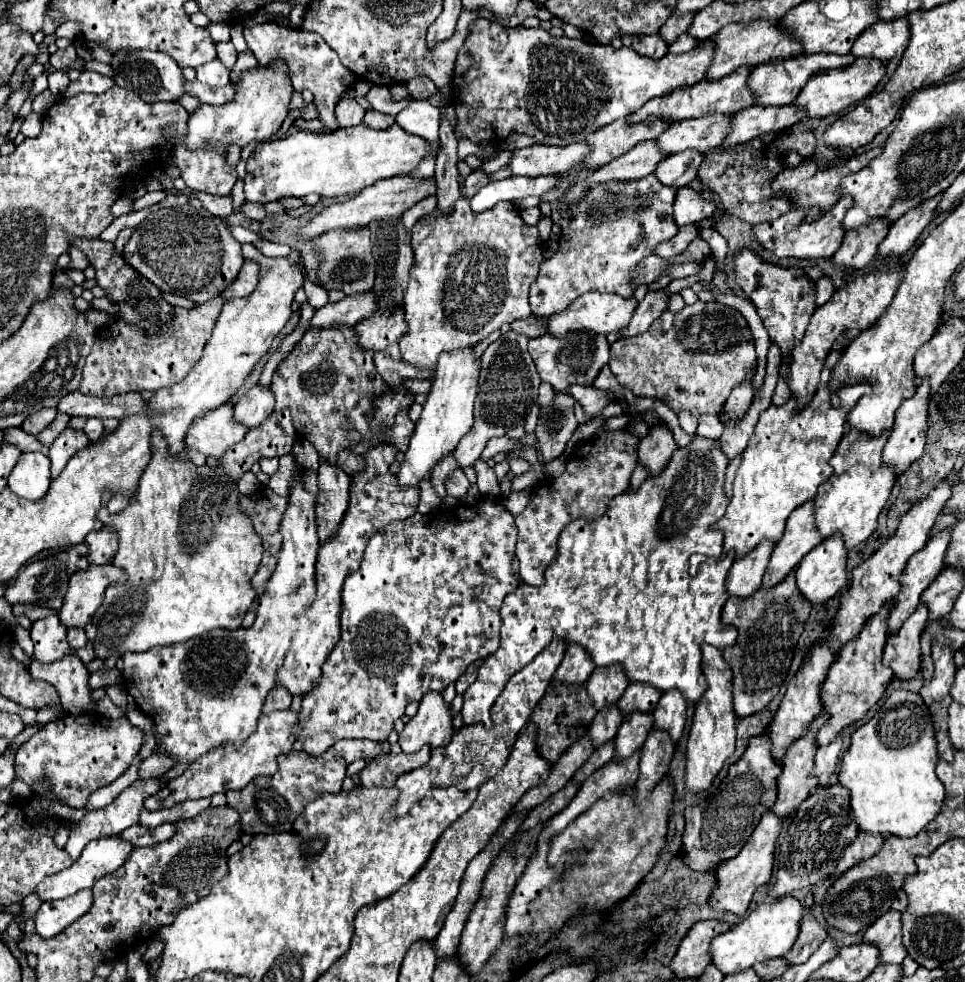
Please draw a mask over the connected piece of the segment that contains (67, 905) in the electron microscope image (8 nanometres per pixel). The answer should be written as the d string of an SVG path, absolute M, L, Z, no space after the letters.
M81 890L69 898L63 900L51 900L43 902L37 916L35 916L35 926L37 934L41 938L53 938L61 930L65 930L69 924L73 924L79 916L83 916L91 908L91 890Z

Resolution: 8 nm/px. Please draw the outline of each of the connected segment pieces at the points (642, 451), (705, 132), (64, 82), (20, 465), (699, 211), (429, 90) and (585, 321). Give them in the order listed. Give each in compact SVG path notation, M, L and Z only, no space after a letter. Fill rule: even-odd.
M655 426L651 428L651 434L639 442L639 464L649 470L649 476L659 476L677 448L671 430L667 426Z
M717 114L669 124L669 128L657 138L657 148L667 156L689 148L697 152L713 150L727 136L729 122L731 122L729 116Z
M51 72L49 74L49 90L51 90L51 94L55 96L55 98L59 98L63 92L65 92L65 88L69 86L69 78L67 78L67 74L65 72Z
M41 452L21 454L9 474L9 488L25 500L39 502L51 486L51 462Z
M681 188L677 192L673 208L675 208L675 212L673 212L675 224L685 226L685 224L699 224L701 220L709 218L711 212L715 210L715 204L705 202L701 198L701 194L691 188Z
M415 76L411 80L405 80L401 82L401 86L407 90L407 94L415 100L423 100L423 98L429 98L431 94L437 92L435 84L431 80L427 80L427 76Z
M587 292L583 296L579 296L577 300L573 300L573 304L559 312L553 314L549 318L543 318L543 326L547 330L547 334L563 338L569 332L591 332L591 334L609 334L609 332L617 332L619 328L627 326L633 310L635 310L637 302L633 298L621 298L617 294L597 294L597 292Z

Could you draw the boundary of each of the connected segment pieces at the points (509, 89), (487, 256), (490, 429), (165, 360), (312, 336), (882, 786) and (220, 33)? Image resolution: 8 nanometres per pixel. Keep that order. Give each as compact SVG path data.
M477 18L459 50L455 74L451 80L453 106L457 112L455 134L469 138L477 145L493 144L494 130L499 138L507 138L511 132L531 134L535 142L547 146L569 146L583 142L591 132L637 112L647 100L655 96L667 96L681 86L697 84L705 76L711 56L713 48L705 46L693 48L687 54L667 54L659 60L651 60L639 56L627 46L615 50L613 46L587 44L567 36L551 36L541 28L507 28L499 22Z
M459 198L457 204L453 206L453 210L441 214L441 212L433 212L429 216L425 216L425 220L419 220L415 226L413 226L413 252L415 252L415 264L411 268L411 280L409 280L409 288L405 292L405 322L409 326L409 332L403 340L403 348L401 348L401 358L405 364L411 364L411 366L417 366L421 370L431 370L435 372L437 368L437 360L439 360L439 354L443 352L453 352L453 350L463 350L463 348L469 348L473 344L479 344L483 338L487 338L491 332L499 330L501 324L505 322L515 322L515 320L521 320L521 318L529 318L531 316L531 308L529 308L529 288L533 284L533 280L537 278L537 272L539 272L539 266L543 262L543 246L541 246L541 240L539 240L539 232L535 226L527 226L521 218L521 214L517 212L517 208L511 204L511 202L501 202L497 206L493 206L491 210L487 212L481 212L481 214L475 214L469 210L469 202L467 198Z
M507 332L481 356L481 374L479 374L479 388L477 388L477 400L475 400L475 422L471 432L457 444L453 456L459 464L459 468L473 466L489 438L493 436L507 436L509 430L525 424L525 418L537 400L541 378L535 370L535 364L527 352L527 336L517 332Z
M221 296L197 304L193 310L175 308L175 318L167 326L161 336L143 336L141 330L129 326L125 320L115 320L103 334L95 336L95 344L91 354L87 356L87 364L83 368L81 380L81 394L91 396L115 396L129 390L143 392L143 390L159 390L171 384L177 384L187 372L195 366L195 362L203 354L203 346L211 336L215 320L223 308Z
M351 328L307 330L305 336L291 350L291 354L277 366L273 374L273 382L269 386L275 396L273 412L277 414L281 410L289 410L293 416L297 436L309 440L319 452L319 458L325 458L333 466L337 466L339 452L349 448L349 442L345 440L345 430L351 428L353 424L371 424L375 416L373 402L377 400L377 396L383 396L388 389L373 364L373 352L359 350L355 340L357 336Z
M893 690L879 712L853 732L851 748L841 762L839 782L851 790L851 806L859 828L893 836L917 836L925 824L935 820L945 802L945 788L935 776L937 762L939 752L929 708L915 692Z
M209 24L207 26L209 28L209 34L211 34L211 38L215 40L215 42L227 42L229 40L229 26L225 26L225 24Z

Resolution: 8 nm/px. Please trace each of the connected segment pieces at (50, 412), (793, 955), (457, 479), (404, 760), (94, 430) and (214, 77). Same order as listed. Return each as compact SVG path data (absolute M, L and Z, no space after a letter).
M43 408L41 412L29 416L21 426L23 426L23 430L27 430L29 434L37 436L41 430L45 430L45 428L53 422L55 416L57 416L57 410L55 410L55 408Z
M810 910L805 911L805 922L799 931L799 938L795 942L795 946L785 954L789 964L801 964L805 962L817 948L819 944L827 938L827 930L823 930L823 926L811 916Z
M457 468L457 470L447 478L445 486L447 486L447 494L449 494L449 496L453 496L453 498L463 498L463 496L467 494L471 482L469 482L467 476Z
M421 748L421 752L415 752L415 754L381 754L377 758L373 758L361 772L359 772L359 778L361 778L361 784L363 786L383 786L383 788L393 788L395 786L395 780L405 774L405 772L411 772L415 768L421 768L429 762L429 754L431 750L429 748Z
M87 420L87 424L85 424L83 430L85 430L85 434L89 436L91 442L93 442L93 440L99 440L99 438L103 436L103 432L105 432L101 420Z
M215 58L209 64L203 64L201 68L197 68L197 80L201 84L211 86L211 88L227 86L229 84L229 70Z

